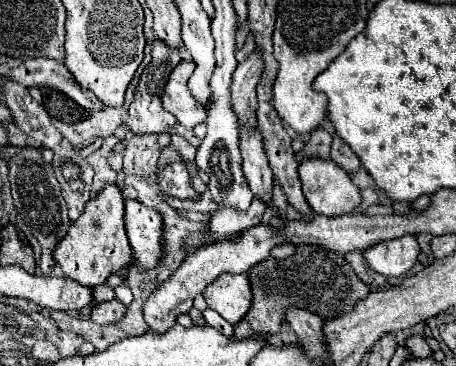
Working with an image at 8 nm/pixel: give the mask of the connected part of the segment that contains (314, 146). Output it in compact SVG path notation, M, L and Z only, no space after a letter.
M316 128L310 136L310 142L304 146L302 152L296 154L298 162L310 156L320 156L320 158L330 158L330 144L332 144L332 134L328 132L328 128Z

